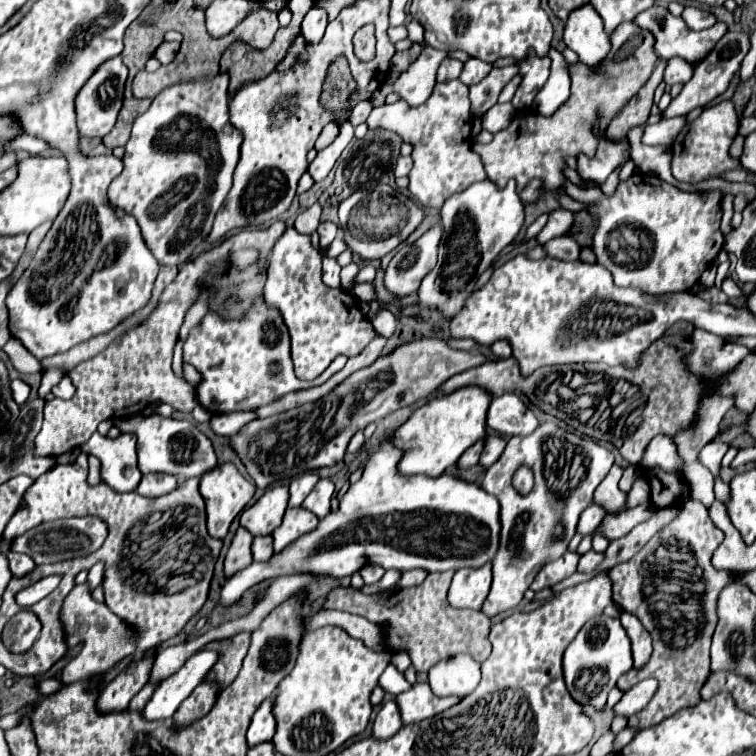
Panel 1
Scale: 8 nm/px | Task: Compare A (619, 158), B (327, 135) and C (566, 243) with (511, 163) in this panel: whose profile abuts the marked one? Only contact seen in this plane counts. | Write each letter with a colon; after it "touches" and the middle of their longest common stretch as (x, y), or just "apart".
A: touches (594, 150)
B: apart
C: apart

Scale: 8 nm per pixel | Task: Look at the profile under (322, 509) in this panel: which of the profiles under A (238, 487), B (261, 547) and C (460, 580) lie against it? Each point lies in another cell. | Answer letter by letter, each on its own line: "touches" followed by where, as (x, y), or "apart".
A: apart
B: apart
C: apart

